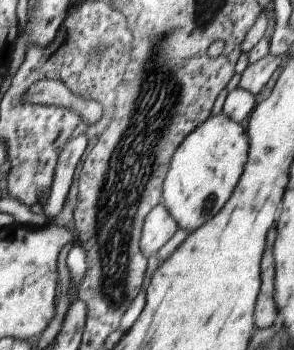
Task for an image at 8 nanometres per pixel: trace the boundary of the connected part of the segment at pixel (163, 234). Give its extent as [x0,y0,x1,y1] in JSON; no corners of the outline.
[141,201,179,257]

